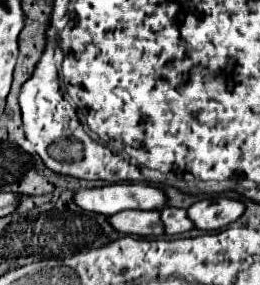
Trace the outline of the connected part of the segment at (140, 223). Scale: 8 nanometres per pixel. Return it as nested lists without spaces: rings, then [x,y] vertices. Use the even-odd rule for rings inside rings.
[[[124,210],[108,218],[120,234],[132,236],[164,236],[158,210]]]

